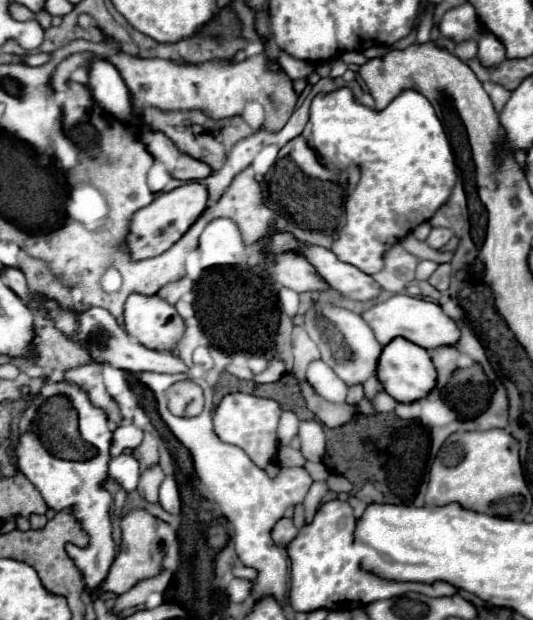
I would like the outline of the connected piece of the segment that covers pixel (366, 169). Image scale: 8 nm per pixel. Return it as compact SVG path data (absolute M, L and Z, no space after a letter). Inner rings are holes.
M347 87L329 95L317 95L311 103L309 121L313 125L311 145L323 159L327 159L335 169L345 169L351 163L361 167L361 181L345 205L347 223L339 237L333 241L331 249L341 261L351 263L369 275L375 275L385 263L385 251L407 237L417 225L429 221L451 195L451 189L457 181L457 167L443 125L437 119L431 103L417 91L403 91L389 103L387 109L373 111L365 105L359 105Z

